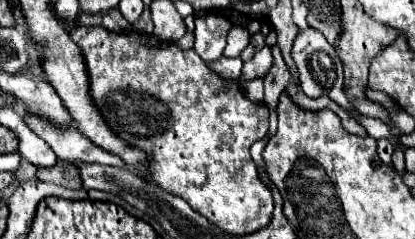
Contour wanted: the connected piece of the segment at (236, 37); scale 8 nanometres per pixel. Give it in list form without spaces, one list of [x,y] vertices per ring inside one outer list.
[[[233,27],[229,31],[229,37],[227,37],[227,47],[223,51],[223,57],[239,57],[239,53],[249,45],[249,39],[251,39],[251,33],[243,27]]]

